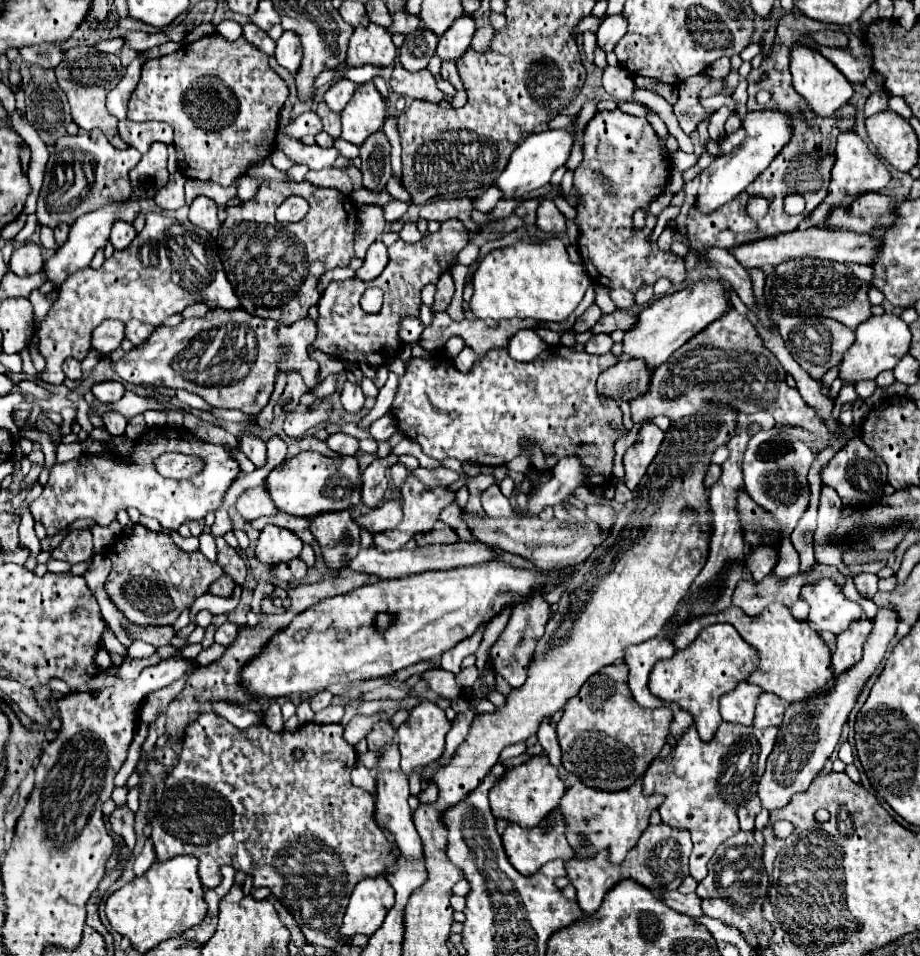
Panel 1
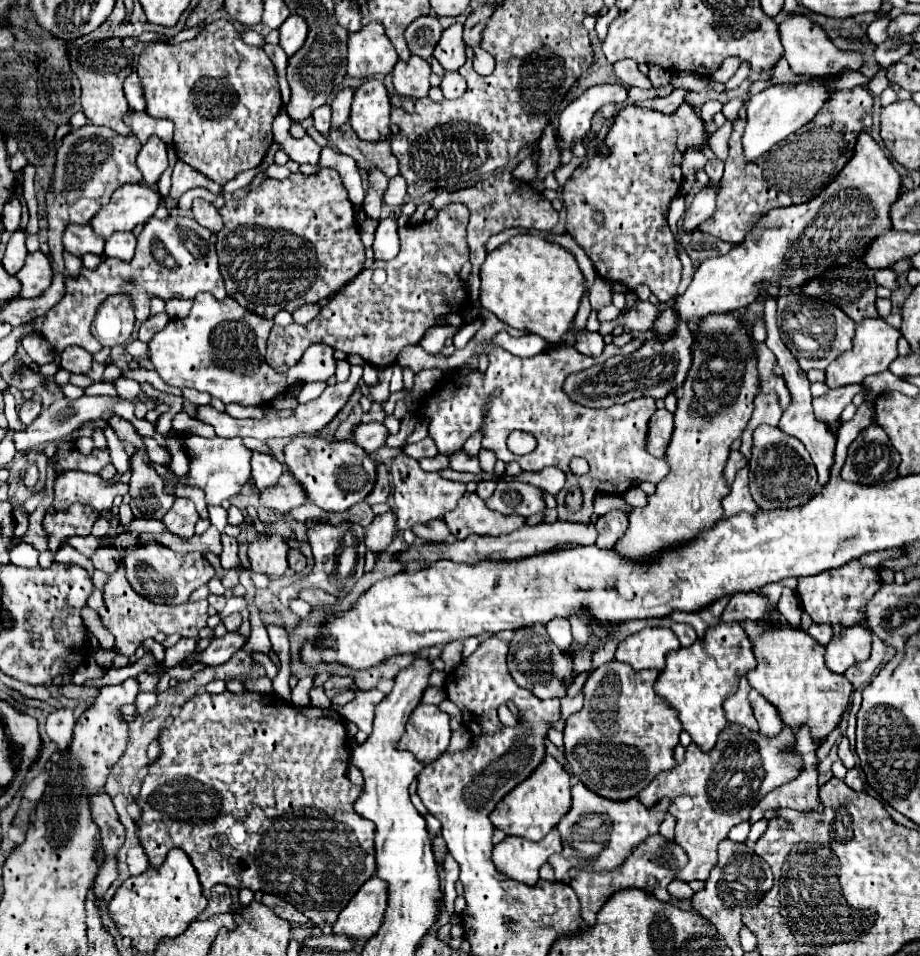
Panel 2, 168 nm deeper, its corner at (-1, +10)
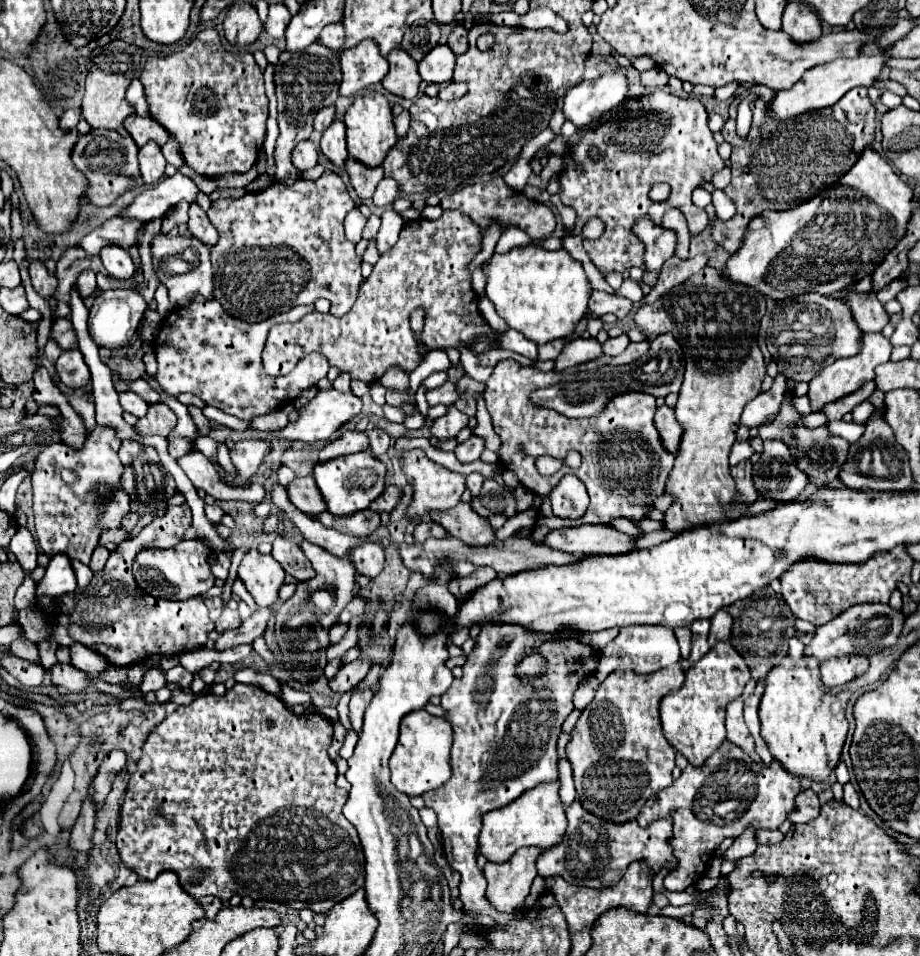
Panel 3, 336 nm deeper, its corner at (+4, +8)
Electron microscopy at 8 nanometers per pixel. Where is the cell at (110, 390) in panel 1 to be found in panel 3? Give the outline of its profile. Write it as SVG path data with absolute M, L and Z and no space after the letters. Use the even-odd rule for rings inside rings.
M122 392L120 394L120 404L122 404L122 408L126 410L126 412L130 412L130 414L134 414L134 416L144 416L146 414L146 410L148 410L148 404L142 400L142 396L140 394L136 394L136 392Z

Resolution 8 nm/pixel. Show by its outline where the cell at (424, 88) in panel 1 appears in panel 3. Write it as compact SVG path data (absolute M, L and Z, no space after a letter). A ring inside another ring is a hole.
M402 48L390 52L388 62L390 62L390 72L382 80L382 86L396 96L410 98L410 100L416 98L422 82L418 72L418 62L410 58L410 54L406 54Z

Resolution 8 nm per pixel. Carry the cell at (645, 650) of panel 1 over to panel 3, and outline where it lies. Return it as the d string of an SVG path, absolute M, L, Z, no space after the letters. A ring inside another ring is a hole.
M660 625L628 626L623 627L620 634L602 650L596 678L603 682L612 670L616 670L620 666L628 666L636 674L652 674L656 670L662 670L662 668L678 664L678 662L680 662L680 648L678 648L676 636L670 628Z

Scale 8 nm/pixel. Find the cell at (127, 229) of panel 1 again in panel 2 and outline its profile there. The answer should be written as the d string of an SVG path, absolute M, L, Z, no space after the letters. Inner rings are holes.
M115 232L105 244L105 254L109 258L119 258L123 262L131 262L131 258L135 254L133 232Z

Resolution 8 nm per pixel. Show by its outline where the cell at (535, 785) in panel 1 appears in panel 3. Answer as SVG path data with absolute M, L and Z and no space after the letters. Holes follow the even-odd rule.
M544 782L532 790L526 790L520 798L484 814L484 828L480 832L480 852L492 862L506 862L522 846L550 848L562 840L566 832L566 814L564 804L558 794L560 782Z

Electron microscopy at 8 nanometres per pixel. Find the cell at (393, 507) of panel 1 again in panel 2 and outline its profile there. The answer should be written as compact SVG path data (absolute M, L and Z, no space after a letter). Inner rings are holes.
M385 512L381 516L375 516L371 526L365 528L365 546L375 556L379 556L393 542L393 536L395 536L395 514Z

